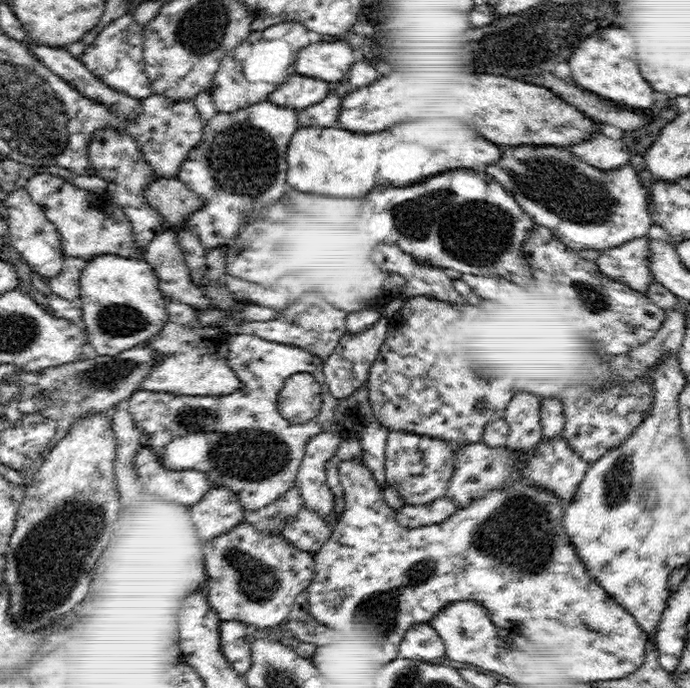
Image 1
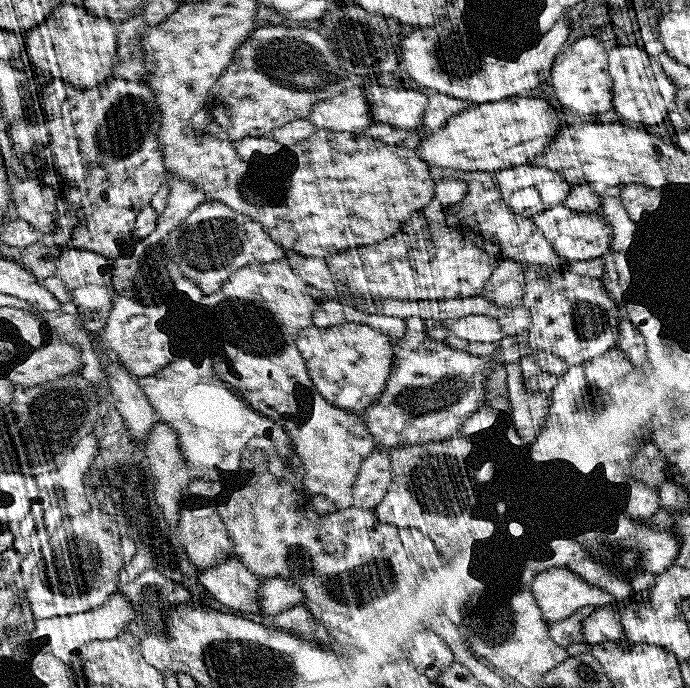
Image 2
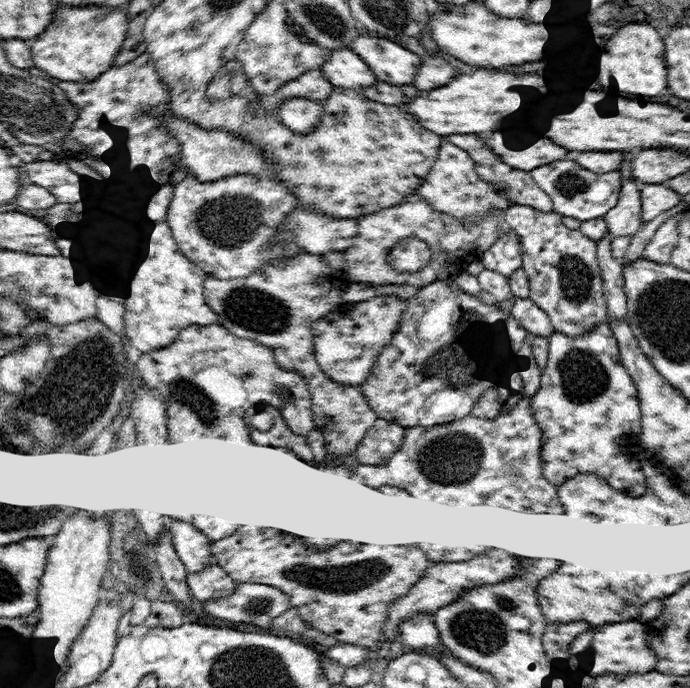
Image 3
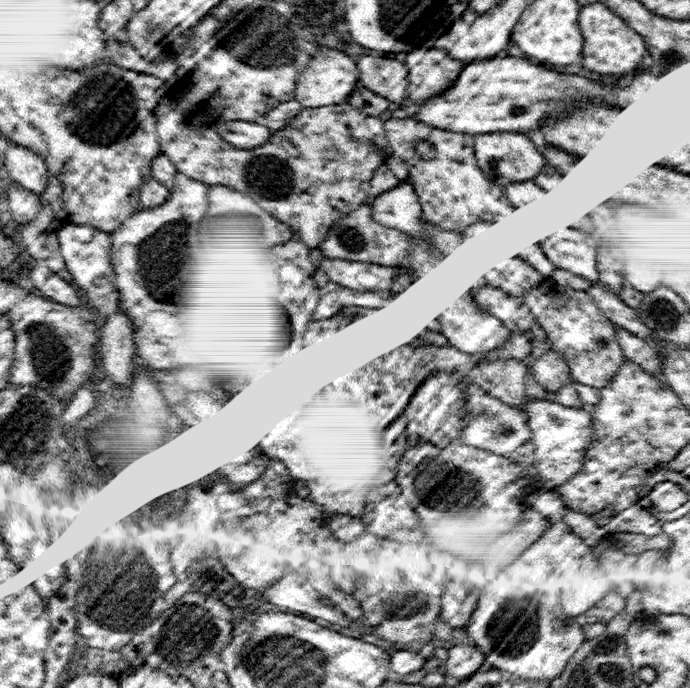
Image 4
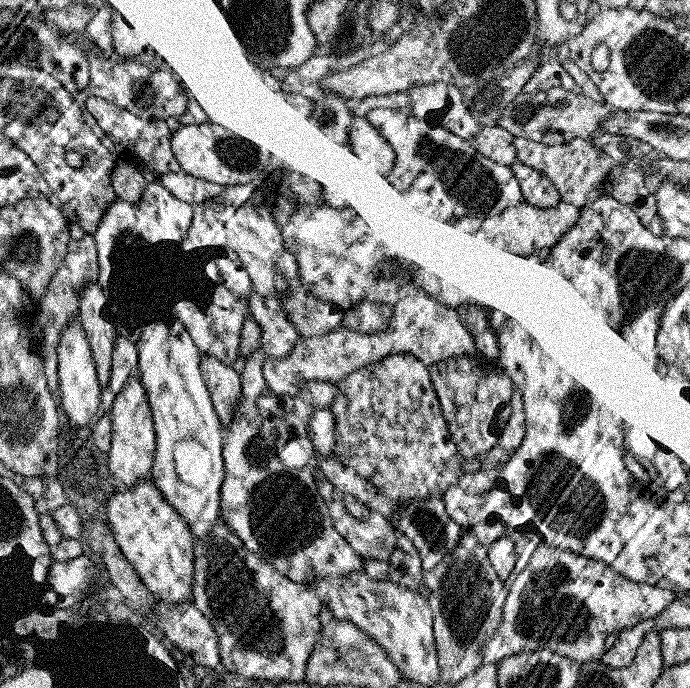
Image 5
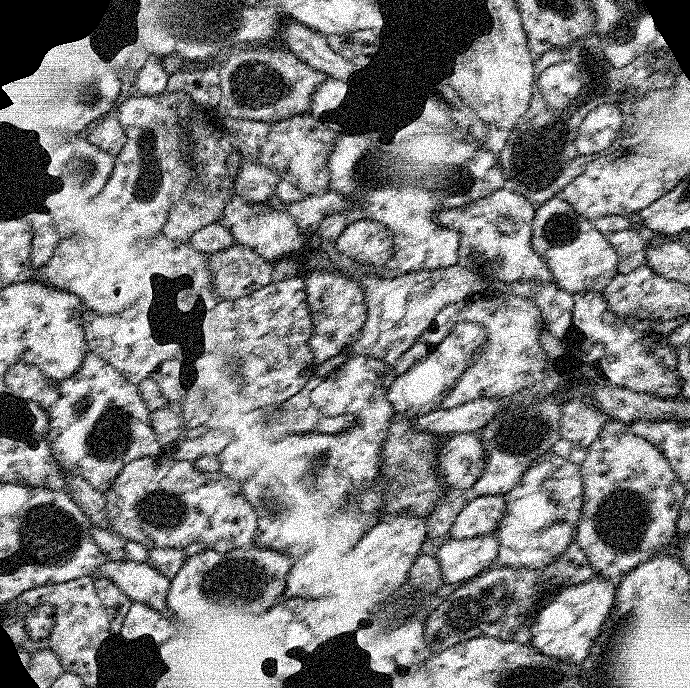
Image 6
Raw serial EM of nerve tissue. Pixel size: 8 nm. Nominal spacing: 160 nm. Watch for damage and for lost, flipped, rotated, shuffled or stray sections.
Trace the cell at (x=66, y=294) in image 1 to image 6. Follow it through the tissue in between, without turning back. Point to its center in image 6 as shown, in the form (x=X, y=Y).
(x=631, y=250)

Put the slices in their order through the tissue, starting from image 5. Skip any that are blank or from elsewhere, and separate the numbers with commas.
5, 1, 6, 3, 2, 4

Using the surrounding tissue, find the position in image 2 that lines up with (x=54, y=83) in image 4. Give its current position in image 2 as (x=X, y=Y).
(x=79, y=118)

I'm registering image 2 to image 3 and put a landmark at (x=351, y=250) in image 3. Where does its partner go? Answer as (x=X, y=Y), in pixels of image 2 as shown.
(x=322, y=276)

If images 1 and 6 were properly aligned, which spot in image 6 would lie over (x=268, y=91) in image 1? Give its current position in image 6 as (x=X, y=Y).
(x=524, y=489)

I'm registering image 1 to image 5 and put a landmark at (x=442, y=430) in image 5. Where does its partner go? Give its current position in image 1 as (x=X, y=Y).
(x=441, y=424)

